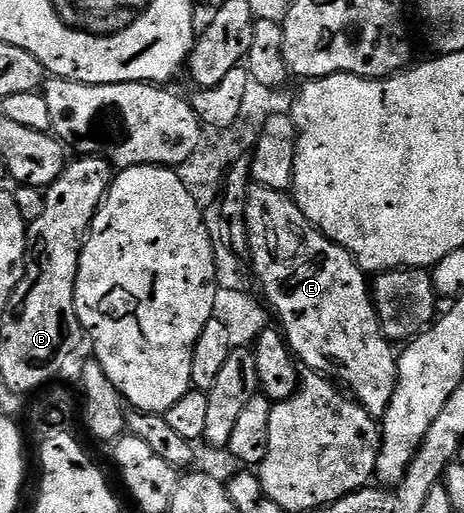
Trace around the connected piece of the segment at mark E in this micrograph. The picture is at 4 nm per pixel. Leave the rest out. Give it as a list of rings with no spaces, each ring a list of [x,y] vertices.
[[[253,183],[248,190],[246,222],[251,271],[260,275],[267,303],[272,303],[280,315],[279,327],[293,356],[305,369],[335,378],[369,414],[383,418],[394,398],[400,366],[397,349],[392,349],[395,348],[393,341],[385,336],[380,325],[369,277],[345,248],[323,236],[310,223],[291,195]]]

